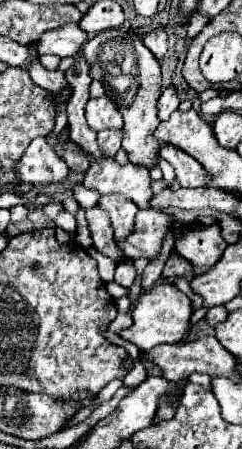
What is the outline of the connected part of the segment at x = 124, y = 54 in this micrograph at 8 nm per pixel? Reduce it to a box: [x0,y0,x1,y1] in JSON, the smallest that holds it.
[82,30,162,168]

